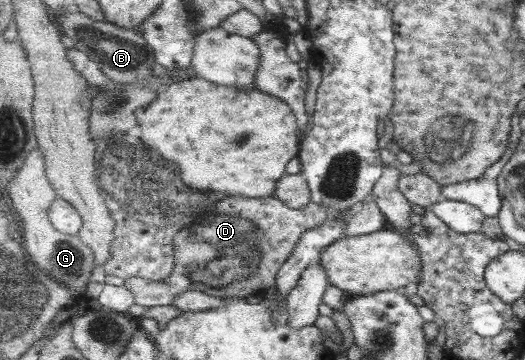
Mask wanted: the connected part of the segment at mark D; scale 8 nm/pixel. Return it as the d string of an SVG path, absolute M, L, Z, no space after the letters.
M277 197L267 198L223 198L217 202L211 214L203 216L197 224L181 230L175 238L177 259L175 270L169 278L155 282L145 278L133 277L125 282L127 290L136 296L136 304L146 308L154 306L169 306L174 300L187 291L201 291L214 297L232 298L239 296L250 300L261 299L269 288L277 288L277 276L285 262L292 257L293 252L309 230L313 230L329 220L329 210L311 202L307 207L294 209L287 207Z

